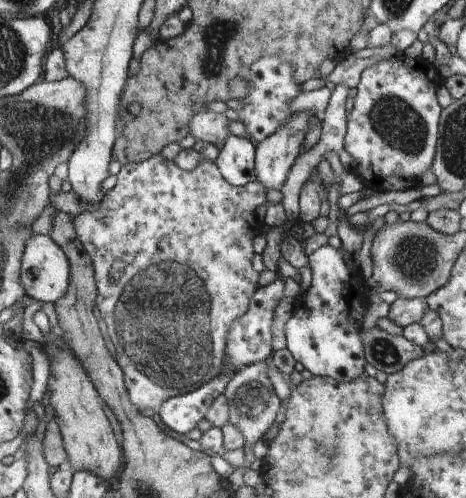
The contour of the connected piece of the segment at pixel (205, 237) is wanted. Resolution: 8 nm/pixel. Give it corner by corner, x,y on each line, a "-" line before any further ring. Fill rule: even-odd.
159,153
144,162
128,163
121,167
117,174
118,180
100,207
92,211
85,211
74,217
75,234
83,242
84,248
89,252
96,271
98,288
97,309
100,320
107,326
111,338
115,343
116,359
123,368
126,377
126,386
130,393
131,401
138,407
139,411
153,409
156,412
165,401
179,394
186,394
198,387
209,383
215,376
226,368
226,339
232,325
246,314
251,299
259,287
259,272
253,267
253,241
261,234
263,229
256,220
257,209
267,204
267,188
255,180
247,185
234,186
222,174
222,169
216,162
202,159
202,162
192,170
182,170
175,160
167,159
-
120,259
124,263
121,277
114,281
111,278
111,267

